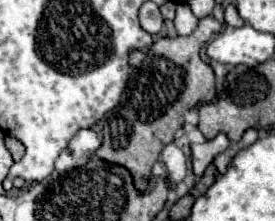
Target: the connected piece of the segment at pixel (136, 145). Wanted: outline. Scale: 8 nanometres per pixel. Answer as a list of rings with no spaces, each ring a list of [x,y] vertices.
[[[206,16],[198,22],[198,28],[188,36],[160,38],[148,50],[144,62],[138,68],[132,68],[128,78],[122,104],[104,116],[102,128],[102,146],[96,152],[100,160],[124,166],[132,178],[134,186],[144,192],[148,186],[152,164],[158,160],[162,148],[174,140],[176,130],[184,124],[184,114],[198,106],[206,104],[216,96],[214,90],[214,72],[208,64],[200,60],[200,48],[210,42],[210,38],[220,32],[220,24]]]

